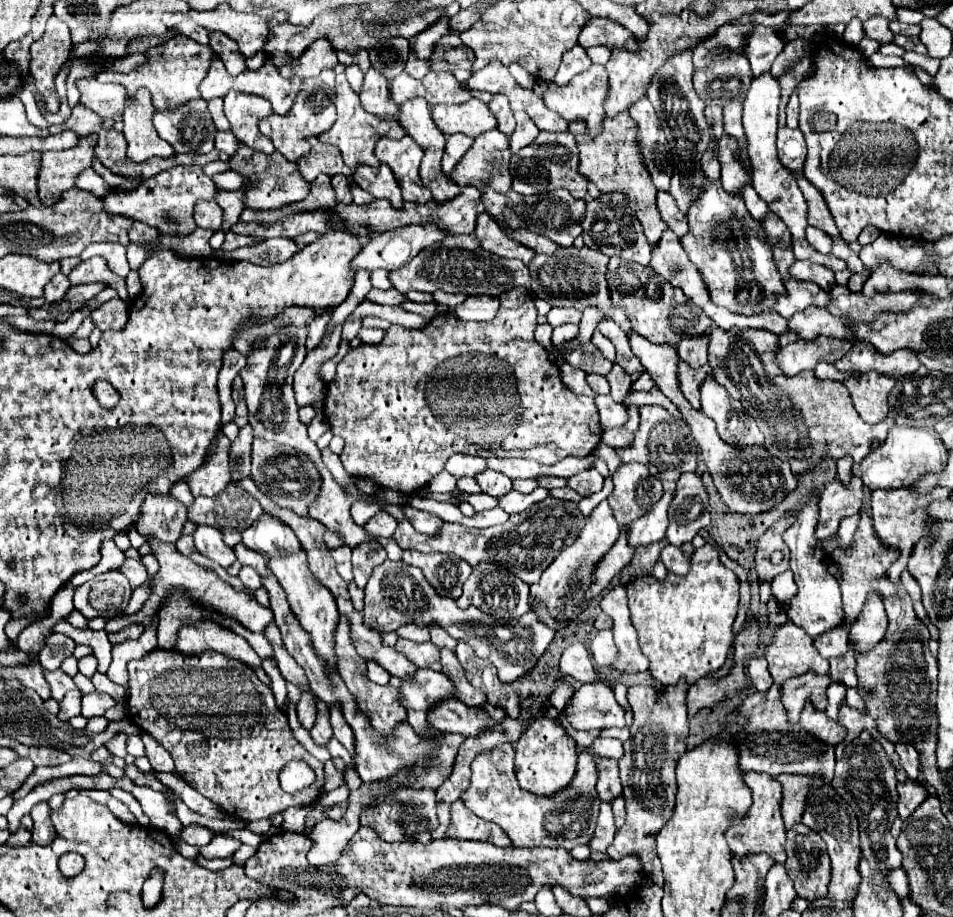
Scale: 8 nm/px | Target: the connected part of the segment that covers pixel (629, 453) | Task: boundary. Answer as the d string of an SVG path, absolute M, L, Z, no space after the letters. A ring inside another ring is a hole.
M654 405L640 407L640 429L636 431L636 439L628 449L616 449L622 461L638 461L644 463L660 481L676 481L686 471L696 471L698 463L698 447L690 435L690 429L680 419L674 419L666 409Z

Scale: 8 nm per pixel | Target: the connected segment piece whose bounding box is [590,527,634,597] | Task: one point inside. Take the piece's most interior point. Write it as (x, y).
(620, 555)

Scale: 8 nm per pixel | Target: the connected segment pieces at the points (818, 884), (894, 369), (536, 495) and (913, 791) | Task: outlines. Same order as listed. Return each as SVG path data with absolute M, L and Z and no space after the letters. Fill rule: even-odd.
M798 823L792 829L788 829L788 841L786 841L786 871L790 879L794 881L794 889L800 897L808 901L816 901L818 897L826 897L828 883L830 883L830 857L826 853L826 845L822 837L808 829L806 825Z
M900 349L894 351L890 357L882 357L884 359L884 367L880 367L878 371L882 375L888 375L892 379L900 379L906 377L910 373L914 373L920 367L920 361L916 359L916 353L910 349ZM890 363L890 365L888 365Z
M538 487L538 489L534 489L534 491L528 493L528 495L522 495L522 493L518 493L518 491L510 491L508 495L500 497L498 501L500 501L500 507L502 507L504 511L508 511L508 513L520 513L520 511L528 509L530 505L534 505L536 501L542 501L542 499L546 499L546 497L548 497L548 491L542 489L542 487Z
M906 781L898 785L898 817L908 819L912 811L928 797L924 787L916 785L918 781Z

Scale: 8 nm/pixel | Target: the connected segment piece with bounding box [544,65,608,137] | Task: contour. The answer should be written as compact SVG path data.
M592 65L588 71L576 75L568 85L550 83L548 91L544 93L544 103L548 109L562 115L566 121L576 121L576 119L584 121L586 132L590 133L590 137L596 137L602 133L602 119L606 117L602 109L602 99L606 95L606 89L608 89L606 69L602 65Z

